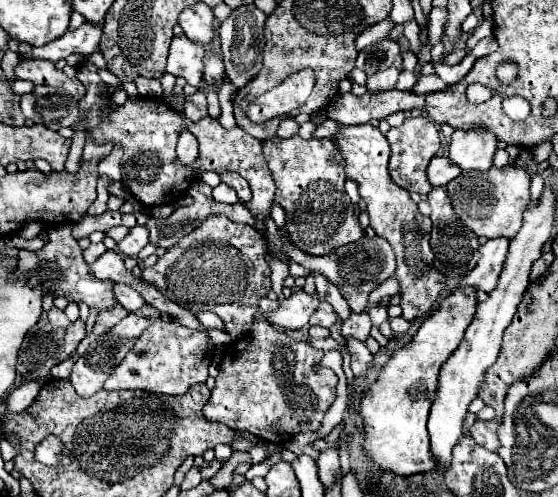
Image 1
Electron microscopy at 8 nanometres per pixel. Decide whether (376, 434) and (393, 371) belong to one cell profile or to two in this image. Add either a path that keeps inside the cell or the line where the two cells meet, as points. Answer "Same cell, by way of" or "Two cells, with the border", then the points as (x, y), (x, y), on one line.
Same cell, by way of (384, 403)

